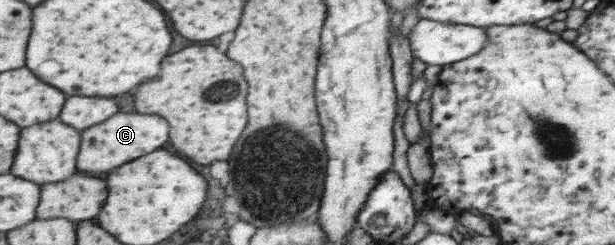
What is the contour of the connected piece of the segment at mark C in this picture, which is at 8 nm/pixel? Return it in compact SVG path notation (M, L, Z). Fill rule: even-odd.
M115 114L107 122L87 128L81 136L79 170L105 174L125 162L159 150L169 140L169 124L155 114Z

